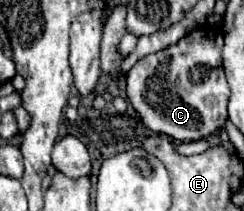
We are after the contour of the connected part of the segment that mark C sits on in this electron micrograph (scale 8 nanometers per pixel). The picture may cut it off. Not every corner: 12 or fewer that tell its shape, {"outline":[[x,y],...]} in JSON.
{"outline":[[222,31],[142,57],[128,101],[146,129],[198,141],[228,119]]}

